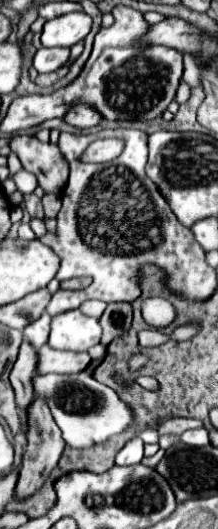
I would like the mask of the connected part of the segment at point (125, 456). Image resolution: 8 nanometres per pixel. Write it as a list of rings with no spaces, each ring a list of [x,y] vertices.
[[[134,438],[118,452],[116,464],[118,466],[134,466],[134,464],[140,464],[142,458],[144,458],[144,442],[140,438]]]

